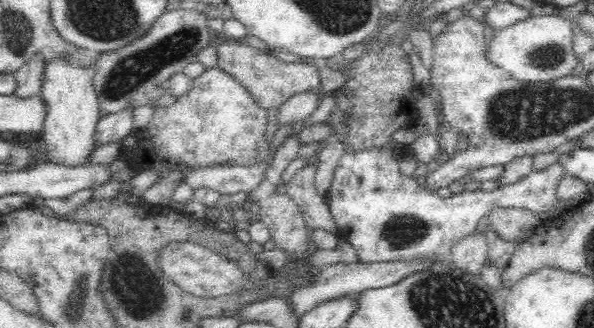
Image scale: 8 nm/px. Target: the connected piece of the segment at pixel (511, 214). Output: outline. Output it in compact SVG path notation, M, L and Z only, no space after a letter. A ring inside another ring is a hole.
M500 207L488 215L490 226L506 242L518 245L526 242L542 221L537 213L527 208L510 208L502 211Z

